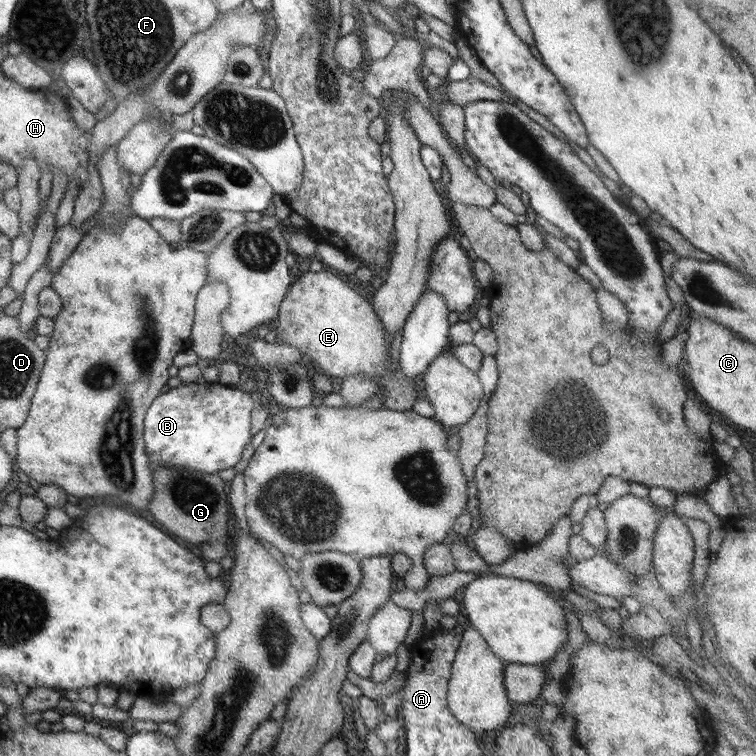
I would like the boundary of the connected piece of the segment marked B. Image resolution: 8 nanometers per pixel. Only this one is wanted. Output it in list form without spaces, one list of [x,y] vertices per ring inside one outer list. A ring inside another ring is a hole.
[[[184,383],[179,388],[160,393],[146,411],[143,420],[143,439],[150,466],[182,466],[202,473],[218,473],[234,468],[242,460],[242,452],[251,443],[251,412],[254,401],[249,393],[219,383]]]

